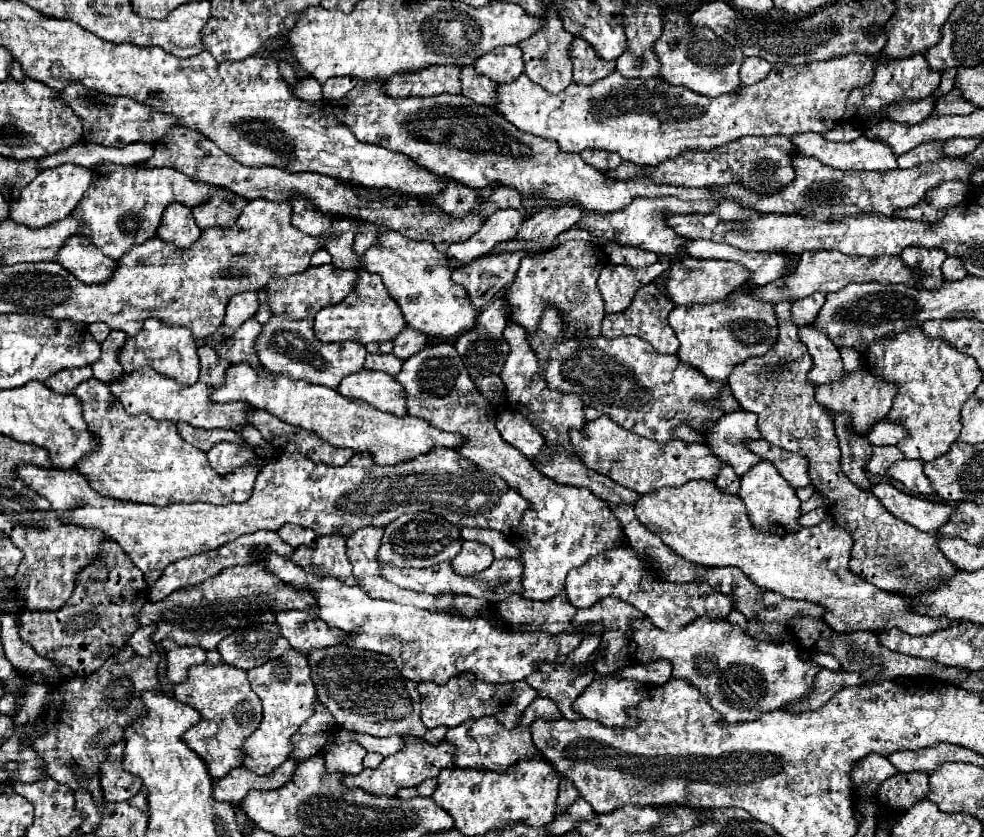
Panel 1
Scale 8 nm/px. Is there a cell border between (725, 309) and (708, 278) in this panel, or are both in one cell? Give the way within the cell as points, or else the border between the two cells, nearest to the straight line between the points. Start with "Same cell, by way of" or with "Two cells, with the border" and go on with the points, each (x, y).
Two cells, with the border (675, 306), (689, 306), (695, 303), (703, 304), (711, 301), (720, 301), (726, 299), (730, 292), (739, 288), (742, 284), (749, 283)

